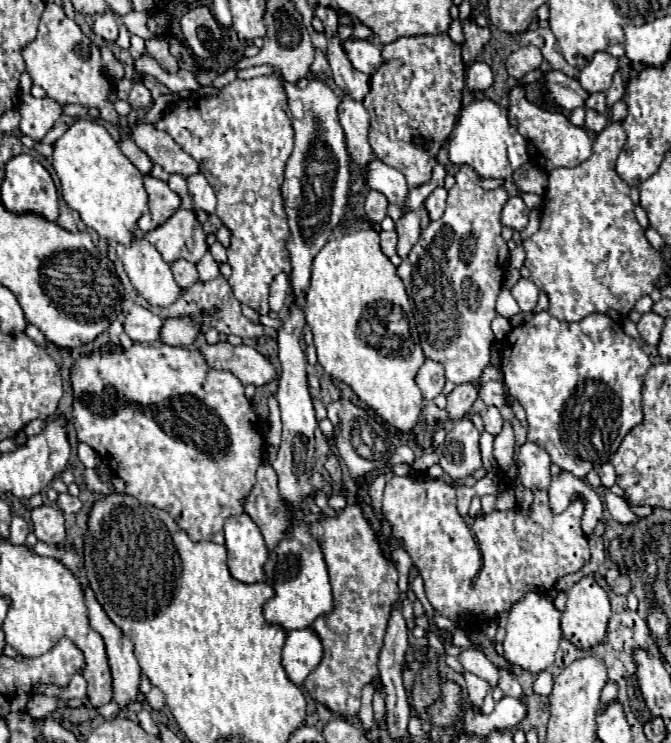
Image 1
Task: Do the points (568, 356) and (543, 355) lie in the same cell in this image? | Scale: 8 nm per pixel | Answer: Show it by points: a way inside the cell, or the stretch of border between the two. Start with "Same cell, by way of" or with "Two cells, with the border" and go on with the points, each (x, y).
Same cell, by way of (557, 359)

